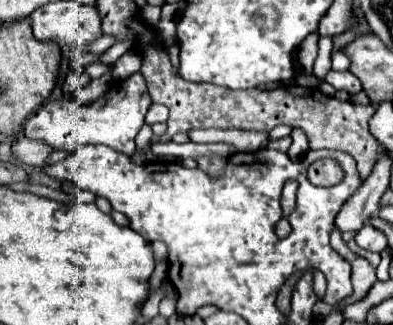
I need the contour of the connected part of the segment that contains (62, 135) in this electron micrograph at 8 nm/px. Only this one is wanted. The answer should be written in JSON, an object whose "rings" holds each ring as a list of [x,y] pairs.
{"rings":[[[135,72],[127,80],[117,80],[109,90],[91,104],[79,106],[71,94],[63,94],[59,100],[47,102],[33,118],[25,124],[25,136],[33,140],[43,140],[55,150],[75,152],[85,144],[105,144],[125,156],[135,154],[135,136],[145,124],[145,114],[149,112],[151,98],[145,78]]]}

